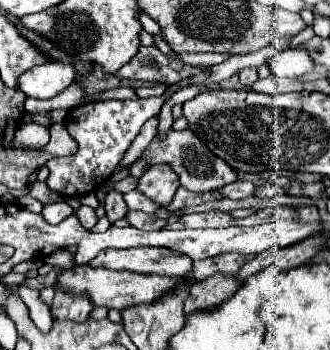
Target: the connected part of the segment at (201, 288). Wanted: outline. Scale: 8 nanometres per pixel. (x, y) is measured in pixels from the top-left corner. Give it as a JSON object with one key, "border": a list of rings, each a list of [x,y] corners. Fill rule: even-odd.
{"border":[[[216,274],[208,280],[196,282],[188,290],[188,298],[184,300],[184,314],[190,314],[192,310],[212,310],[212,306],[220,306],[224,298],[230,298],[240,284],[234,276]]]}

